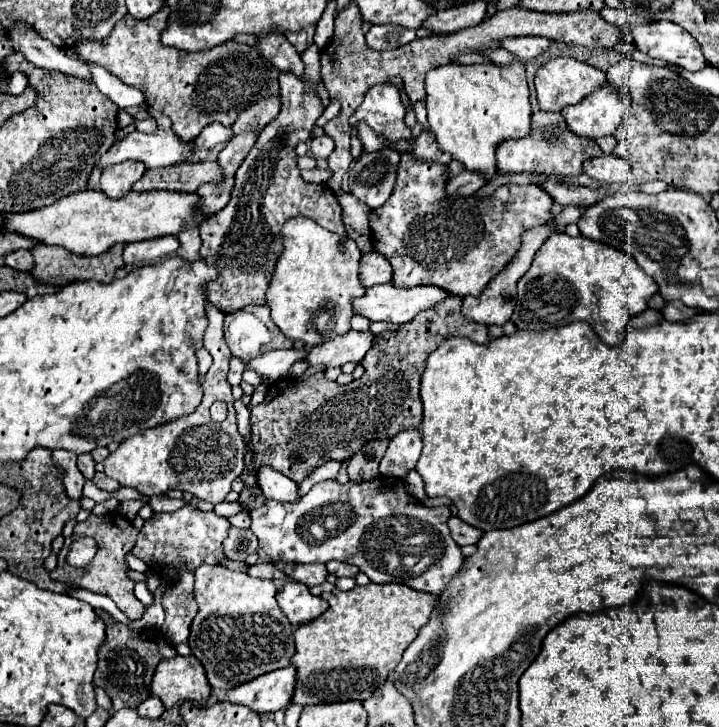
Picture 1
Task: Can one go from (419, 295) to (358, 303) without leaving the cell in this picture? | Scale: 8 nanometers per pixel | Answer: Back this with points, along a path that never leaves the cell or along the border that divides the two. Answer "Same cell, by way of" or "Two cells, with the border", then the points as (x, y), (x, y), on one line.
Same cell, by way of (389, 301)

